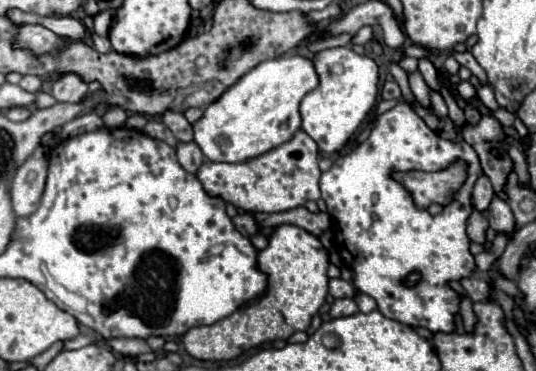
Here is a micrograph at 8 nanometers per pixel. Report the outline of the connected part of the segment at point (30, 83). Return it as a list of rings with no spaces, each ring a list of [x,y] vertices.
[[[23,76],[21,78],[21,82],[19,82],[19,86],[21,88],[25,88],[27,92],[39,92],[41,90],[41,84],[43,84],[43,80],[39,78],[39,76]]]

